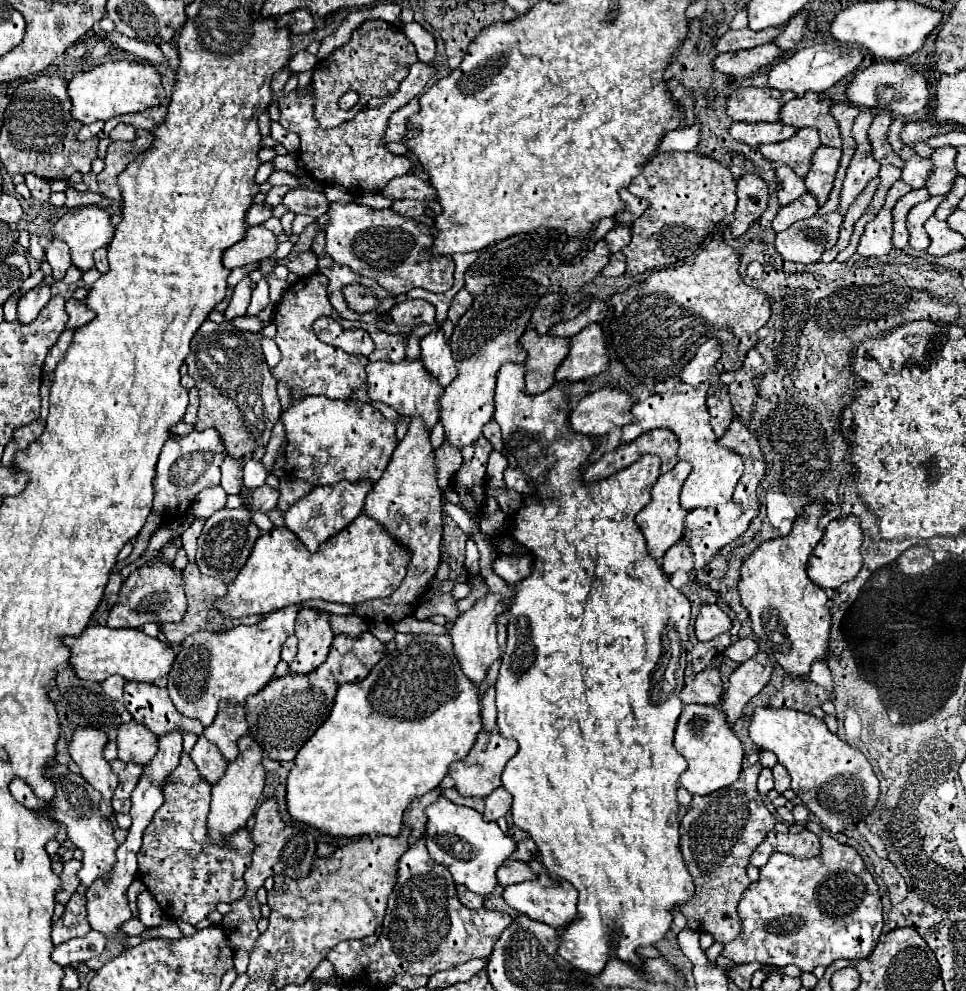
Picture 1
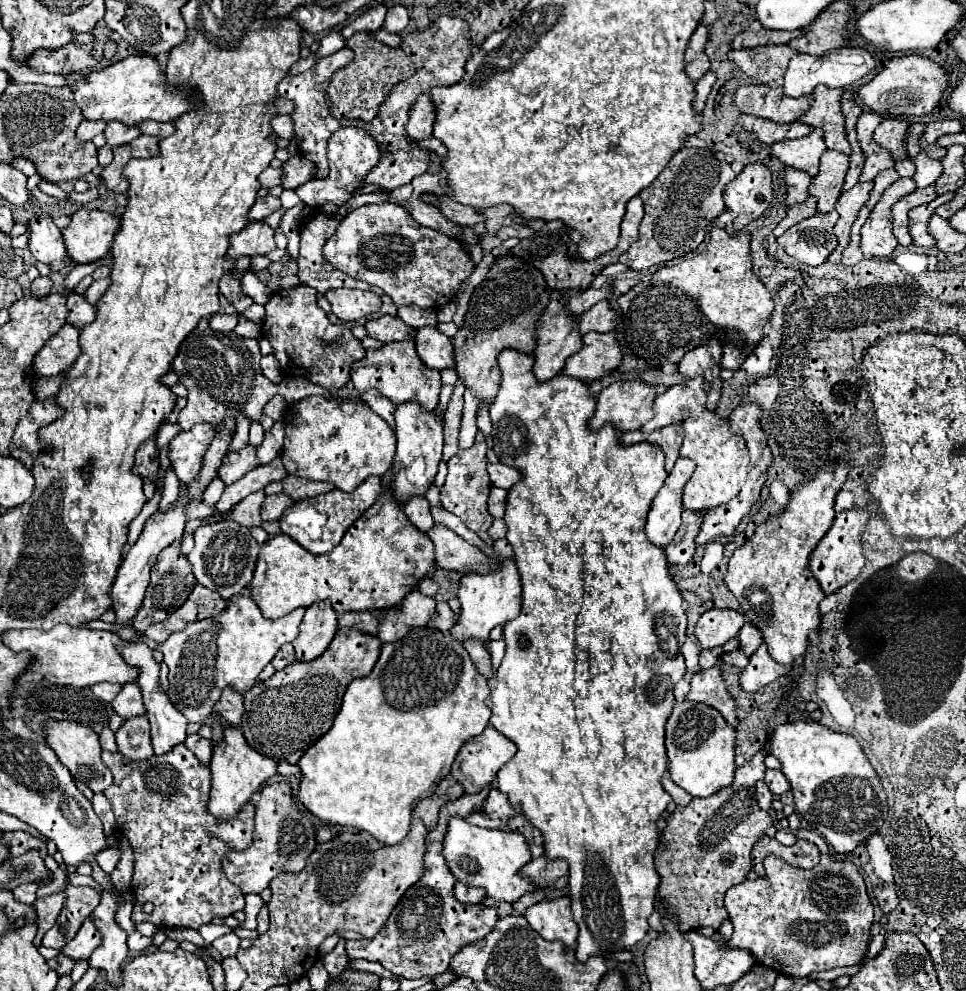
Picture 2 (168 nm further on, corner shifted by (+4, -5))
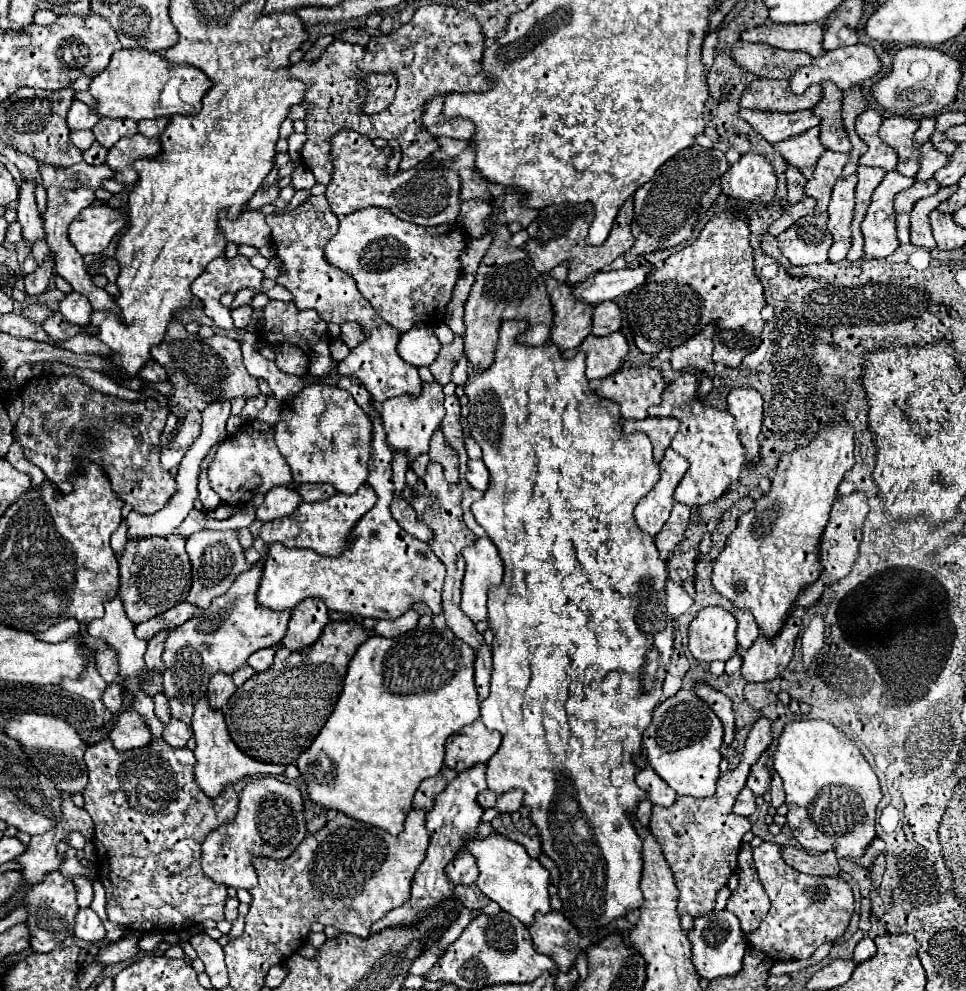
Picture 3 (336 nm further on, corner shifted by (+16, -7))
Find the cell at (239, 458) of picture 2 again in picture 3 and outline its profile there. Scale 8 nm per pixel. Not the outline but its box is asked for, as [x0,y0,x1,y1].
[208,419,292,507]

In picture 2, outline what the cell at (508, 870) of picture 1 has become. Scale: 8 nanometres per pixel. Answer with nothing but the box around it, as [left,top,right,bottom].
[520,857,568,889]

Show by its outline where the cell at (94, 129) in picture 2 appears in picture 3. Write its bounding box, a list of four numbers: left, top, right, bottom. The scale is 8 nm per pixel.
[68,99,100,129]

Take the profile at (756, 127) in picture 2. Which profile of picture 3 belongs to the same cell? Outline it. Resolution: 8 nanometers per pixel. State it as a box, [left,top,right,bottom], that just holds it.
[740,109,820,145]

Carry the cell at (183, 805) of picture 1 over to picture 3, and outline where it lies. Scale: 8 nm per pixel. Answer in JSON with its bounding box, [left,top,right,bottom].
[84,739,236,933]

